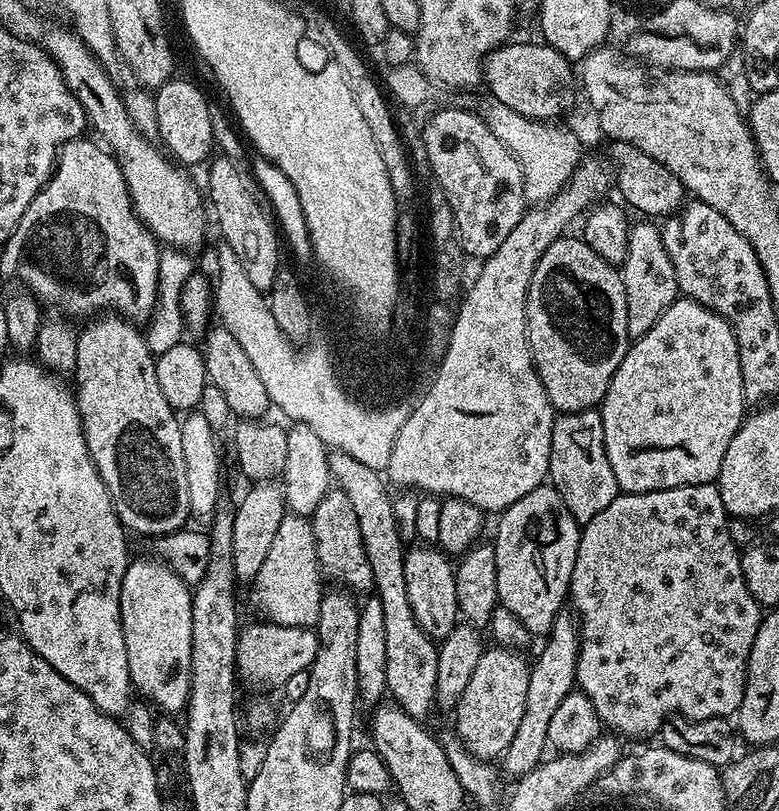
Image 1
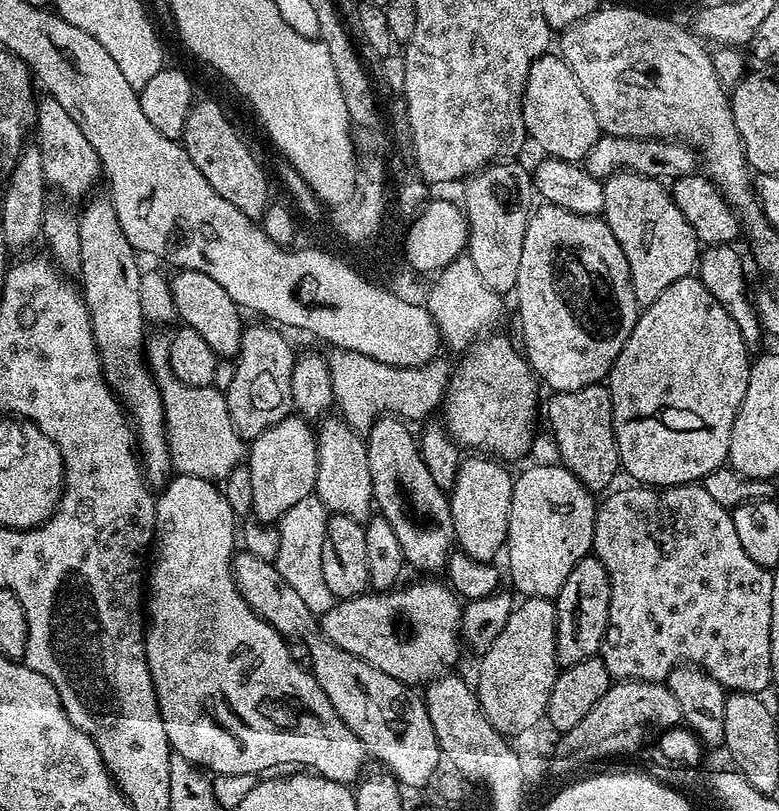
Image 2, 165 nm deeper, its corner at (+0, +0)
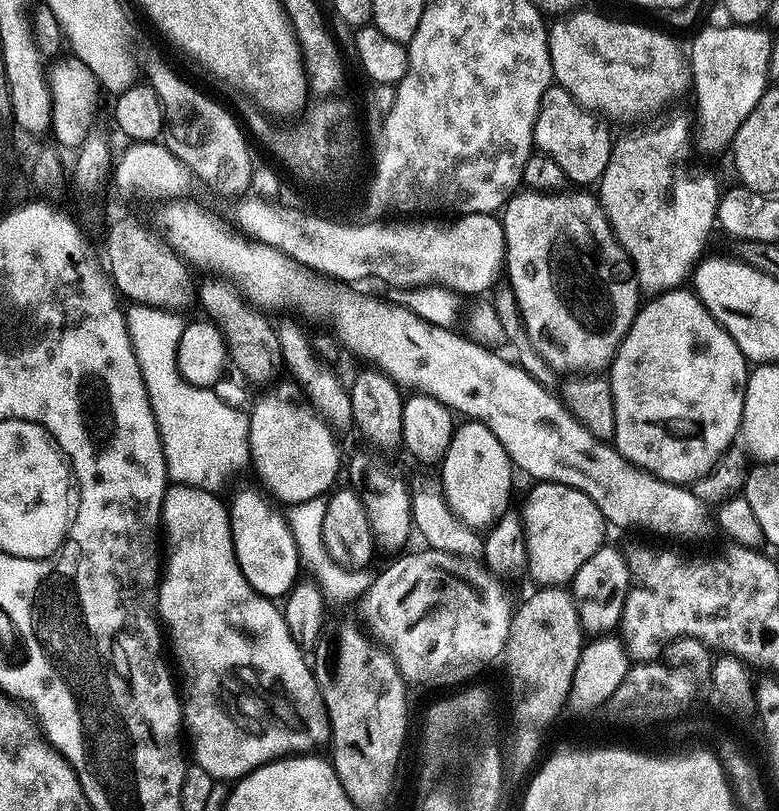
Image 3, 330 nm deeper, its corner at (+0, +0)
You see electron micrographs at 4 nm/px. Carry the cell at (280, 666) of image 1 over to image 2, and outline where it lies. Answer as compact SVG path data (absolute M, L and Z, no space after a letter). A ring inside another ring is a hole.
M424 578L422 582L408 582L403 586L397 587L391 591L381 591L379 594L361 594L359 596L352 596L349 600L340 600L333 603L330 610L326 610L318 620L319 632L325 637L334 647L341 648L347 654L353 655L354 658L360 658L370 666L374 666L377 670L382 670L383 674L388 674L394 679L398 679L407 686L427 685L433 680L439 680L441 676L451 673L452 668L460 660L460 652L462 653L462 641L460 639L460 613L462 611L461 601L458 599L456 592L449 587L447 583L441 582L439 584L436 578ZM408 592L416 592L416 608L412 608L412 612L408 612L408 608L400 608L400 596L408 596Z

